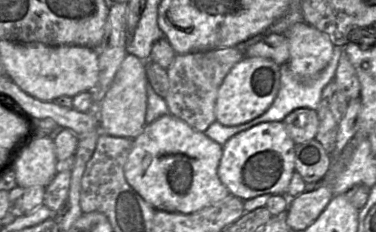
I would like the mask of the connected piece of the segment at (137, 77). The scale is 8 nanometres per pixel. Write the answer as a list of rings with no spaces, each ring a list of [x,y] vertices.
[[[127,54],[100,104],[101,133],[129,139],[134,139],[142,133],[146,125],[147,82],[144,61],[133,54]]]

